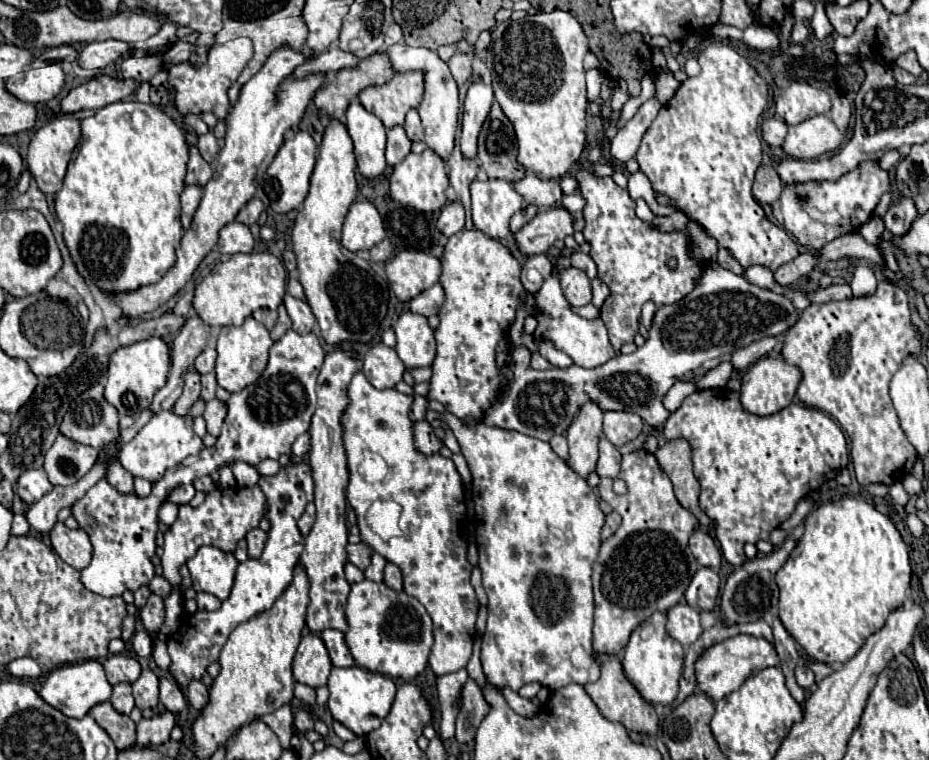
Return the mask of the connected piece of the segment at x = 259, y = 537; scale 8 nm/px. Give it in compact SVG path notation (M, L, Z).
M259 527L257 529L251 529L249 533L247 533L247 543L249 543L249 557L251 559L257 559L259 555L261 555L261 551L263 551L263 547L265 547L265 541L267 541L267 533L265 531L261 531Z

